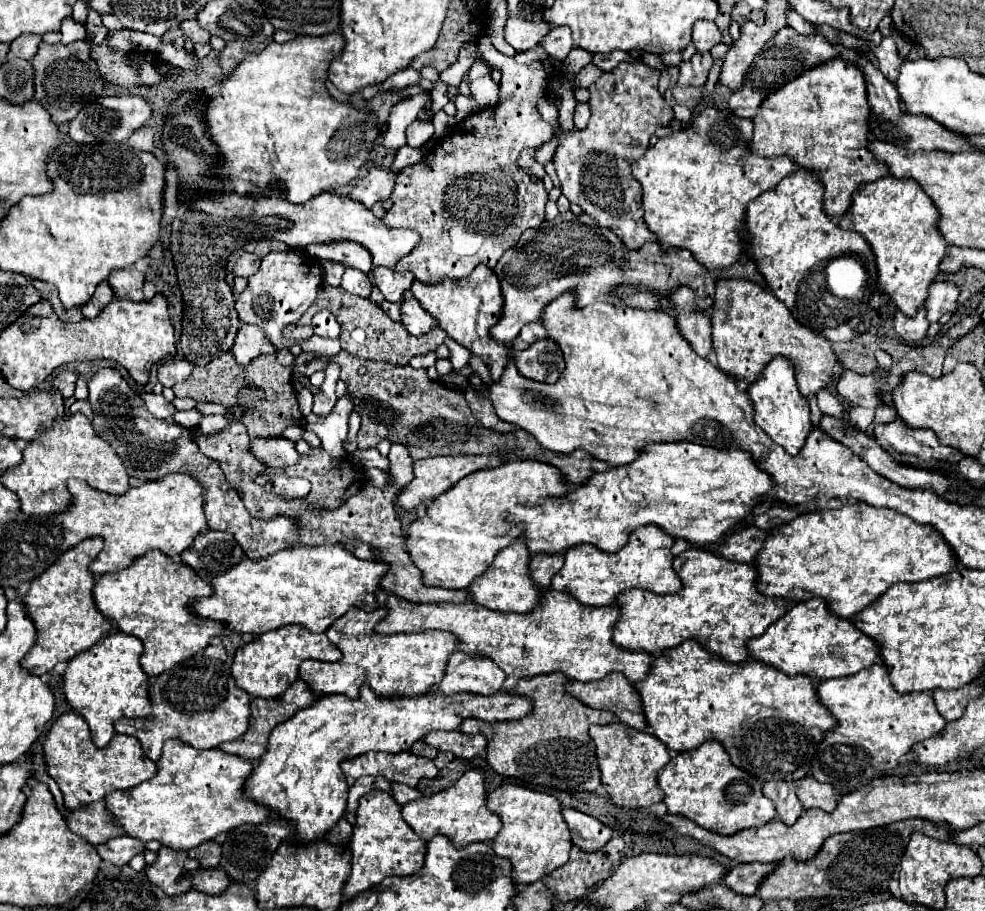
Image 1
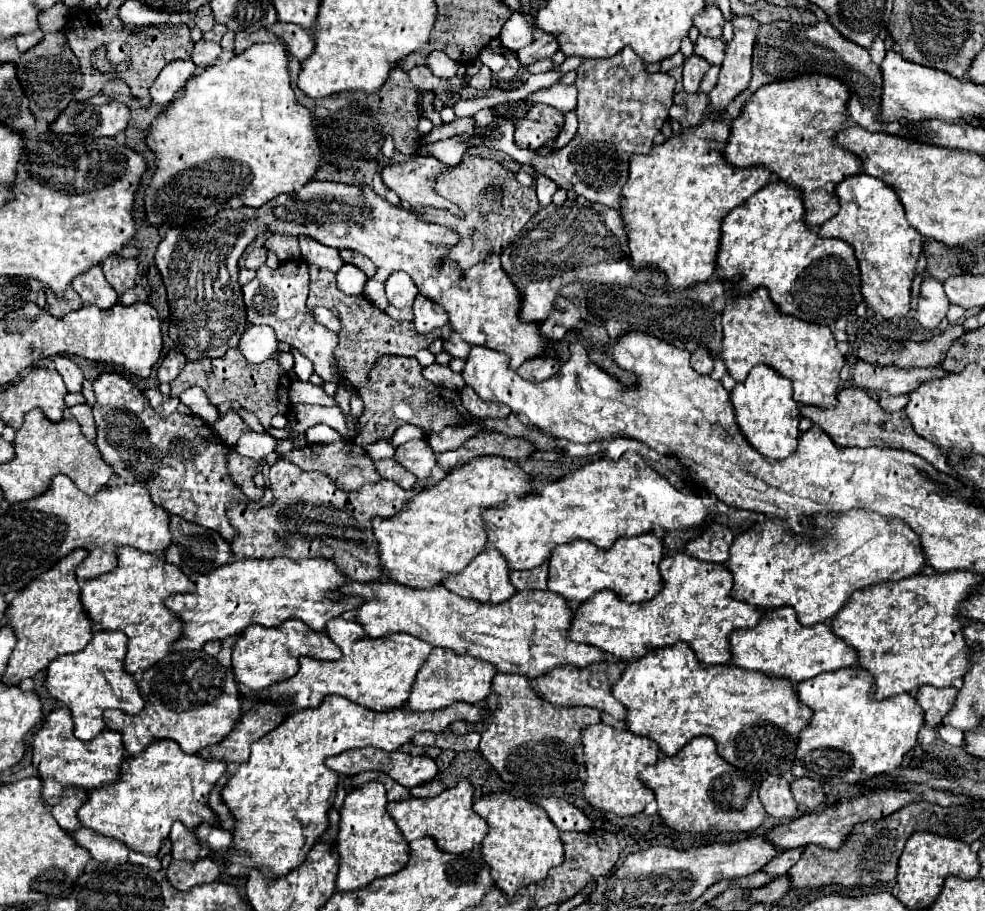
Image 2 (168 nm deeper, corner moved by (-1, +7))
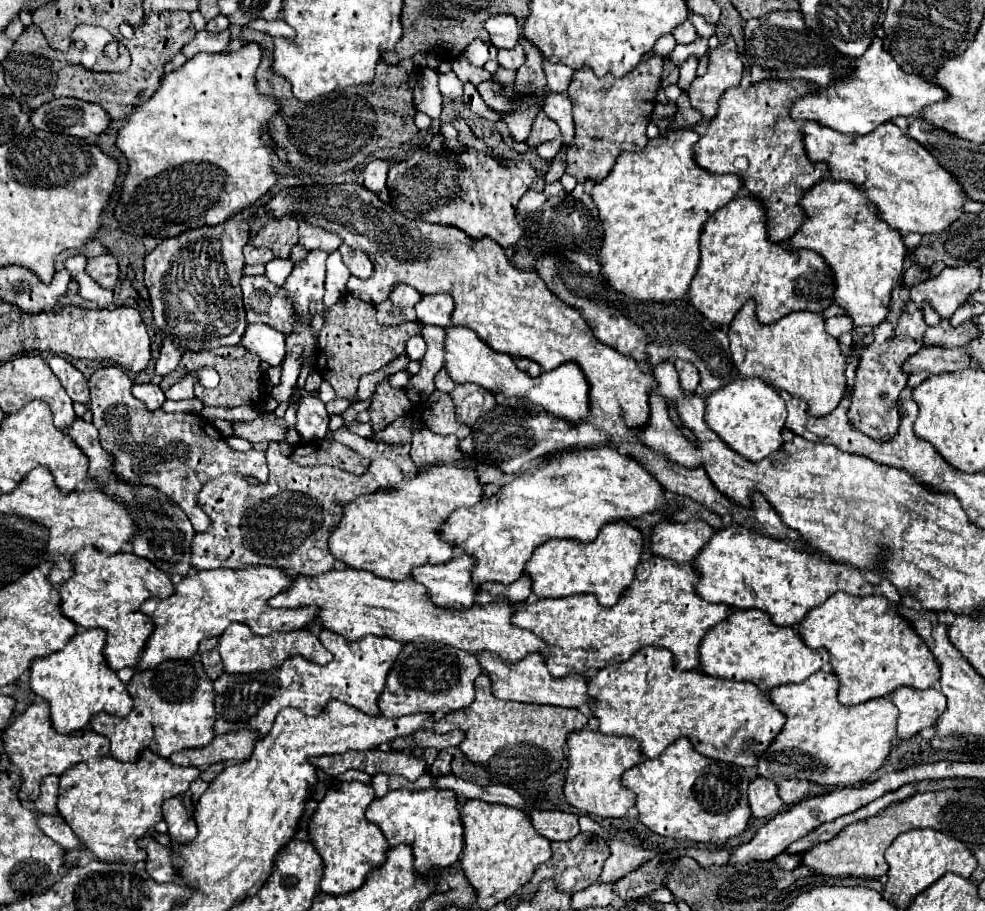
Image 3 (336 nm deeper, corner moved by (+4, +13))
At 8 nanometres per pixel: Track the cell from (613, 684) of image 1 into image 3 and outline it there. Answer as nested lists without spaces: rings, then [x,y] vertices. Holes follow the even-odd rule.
[[[478,652],[476,654],[482,670],[486,670],[490,682],[492,682],[492,694],[498,700],[510,700],[510,702],[526,702],[526,704],[550,704],[550,706],[566,706],[576,708],[580,704],[592,704],[588,696],[588,680],[580,674],[568,676],[568,678],[552,678],[542,654],[532,652],[530,656],[522,658],[520,662],[506,662],[496,654],[490,652]]]

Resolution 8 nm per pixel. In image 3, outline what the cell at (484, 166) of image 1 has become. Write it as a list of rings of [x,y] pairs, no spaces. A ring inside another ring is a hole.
[[[538,112],[534,124],[532,124],[532,132],[528,136],[526,143],[533,148],[537,148],[540,144],[554,140],[560,136],[558,124],[554,120],[550,120],[544,112]]]

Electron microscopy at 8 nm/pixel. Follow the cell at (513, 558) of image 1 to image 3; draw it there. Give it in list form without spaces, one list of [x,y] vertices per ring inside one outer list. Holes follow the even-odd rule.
[[[458,554],[444,564],[418,566],[410,576],[426,588],[432,604],[438,608],[466,610],[474,606],[474,596],[478,594],[478,586],[472,584],[470,576],[472,566],[474,558]]]

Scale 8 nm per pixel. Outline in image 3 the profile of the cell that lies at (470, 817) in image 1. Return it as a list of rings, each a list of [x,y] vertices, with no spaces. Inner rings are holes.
[[[392,790],[384,798],[372,800],[366,820],[376,824],[390,848],[408,844],[414,850],[414,872],[418,876],[434,876],[438,870],[458,862],[464,848],[464,828],[458,814],[458,800],[450,790]]]

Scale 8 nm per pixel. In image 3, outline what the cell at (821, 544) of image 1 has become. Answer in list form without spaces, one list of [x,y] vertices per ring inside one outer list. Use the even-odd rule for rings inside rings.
[[[730,524],[714,532],[706,548],[694,558],[692,568],[698,574],[694,590],[702,600],[738,610],[762,610],[778,626],[798,626],[808,610],[824,604],[834,592],[854,596],[872,594],[872,586],[864,580],[864,570],[814,558],[808,550],[794,548],[790,542],[770,540],[740,524]]]

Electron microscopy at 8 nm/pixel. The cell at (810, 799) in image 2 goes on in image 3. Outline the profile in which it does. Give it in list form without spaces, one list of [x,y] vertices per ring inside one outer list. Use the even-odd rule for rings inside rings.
[[[798,778],[784,780],[778,784],[778,796],[786,806],[792,806],[808,796],[808,788],[810,788],[808,780],[798,780]]]

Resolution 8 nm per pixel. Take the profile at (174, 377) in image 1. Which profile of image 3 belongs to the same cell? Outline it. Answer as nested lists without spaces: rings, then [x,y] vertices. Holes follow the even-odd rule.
[[[164,340],[162,348],[160,348],[160,358],[156,362],[156,374],[158,376],[166,376],[168,372],[172,372],[178,362],[180,362],[180,350],[176,348],[176,344],[172,340]]]

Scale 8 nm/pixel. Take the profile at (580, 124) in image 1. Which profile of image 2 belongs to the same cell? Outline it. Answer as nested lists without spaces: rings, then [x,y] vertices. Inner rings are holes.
[[[571,110],[571,112],[565,114],[565,124],[561,128],[561,134],[555,140],[555,148],[565,146],[567,142],[571,142],[571,138],[575,136],[575,132],[577,132],[577,114],[575,114],[575,110]]]

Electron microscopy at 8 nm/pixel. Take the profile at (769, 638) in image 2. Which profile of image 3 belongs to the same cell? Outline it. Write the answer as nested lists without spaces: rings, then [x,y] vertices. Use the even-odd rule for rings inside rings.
[[[732,610],[730,616],[710,628],[700,642],[700,668],[706,676],[752,682],[768,692],[774,686],[796,684],[810,674],[822,670],[828,662],[828,652],[810,650],[792,628],[770,624],[770,616],[760,610]]]

